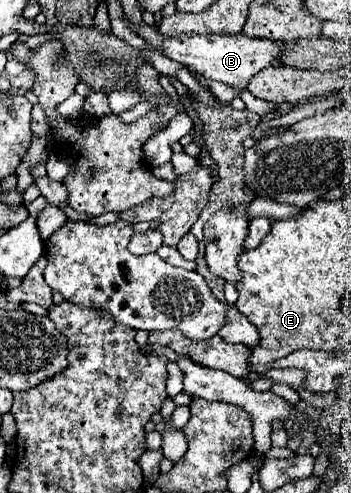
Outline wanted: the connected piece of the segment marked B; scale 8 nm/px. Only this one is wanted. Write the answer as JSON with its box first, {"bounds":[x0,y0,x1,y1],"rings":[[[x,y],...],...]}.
{"bounds":[129,24,281,116],"rings":[[[129,24],[141,38],[145,38],[147,42],[151,42],[153,46],[159,46],[163,50],[163,54],[179,64],[191,66],[193,70],[197,70],[199,74],[203,74],[205,78],[223,82],[231,88],[239,90],[241,100],[247,104],[247,108],[259,116],[275,116],[275,110],[279,108],[279,104],[273,102],[265,102],[259,100],[255,96],[251,96],[251,92],[247,92],[247,84],[251,80],[251,76],[255,76],[255,72],[261,72],[263,68],[271,66],[273,60],[279,56],[281,46],[277,42],[271,40],[261,40],[261,38],[249,38],[245,34],[237,34],[237,36],[197,36],[197,34],[181,34],[175,38],[163,38],[155,26],[149,24]]]}

